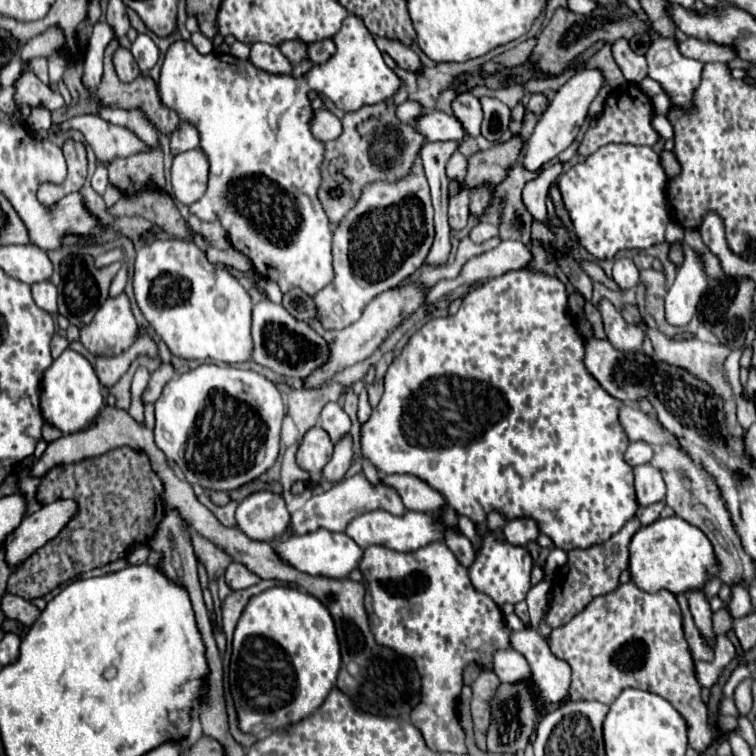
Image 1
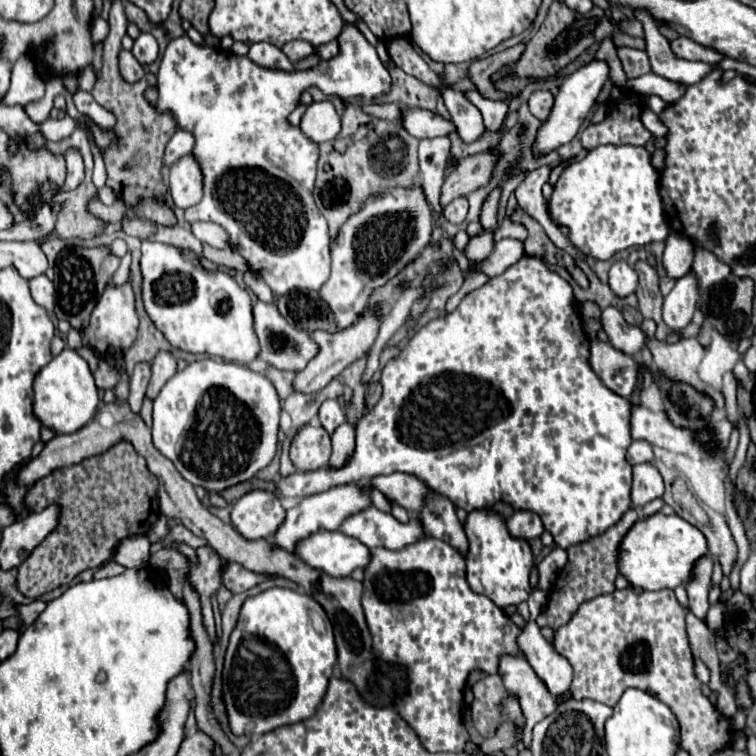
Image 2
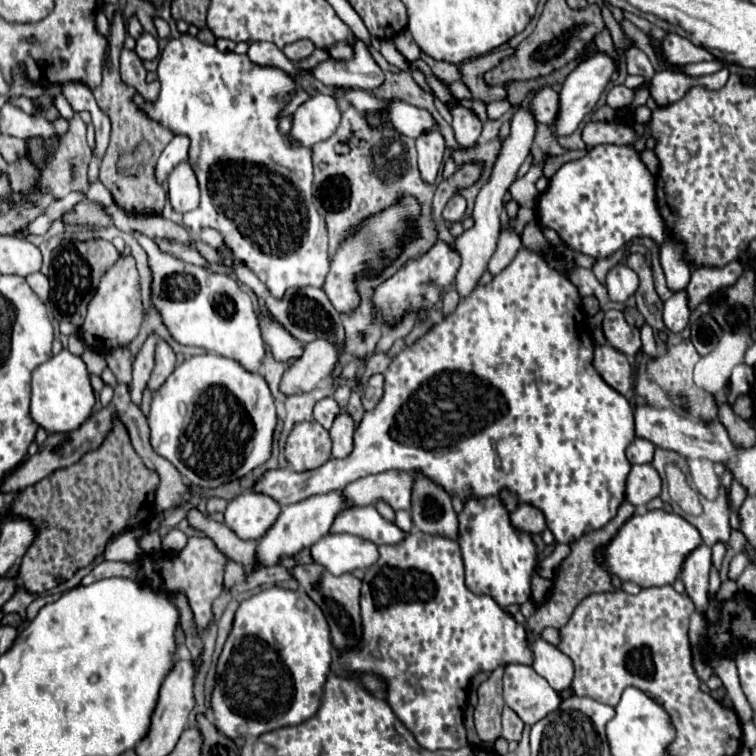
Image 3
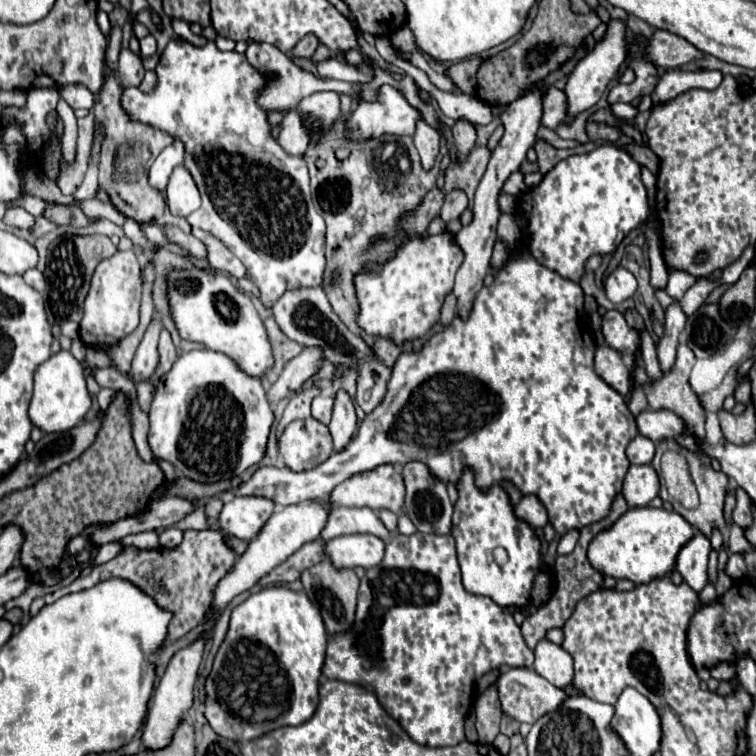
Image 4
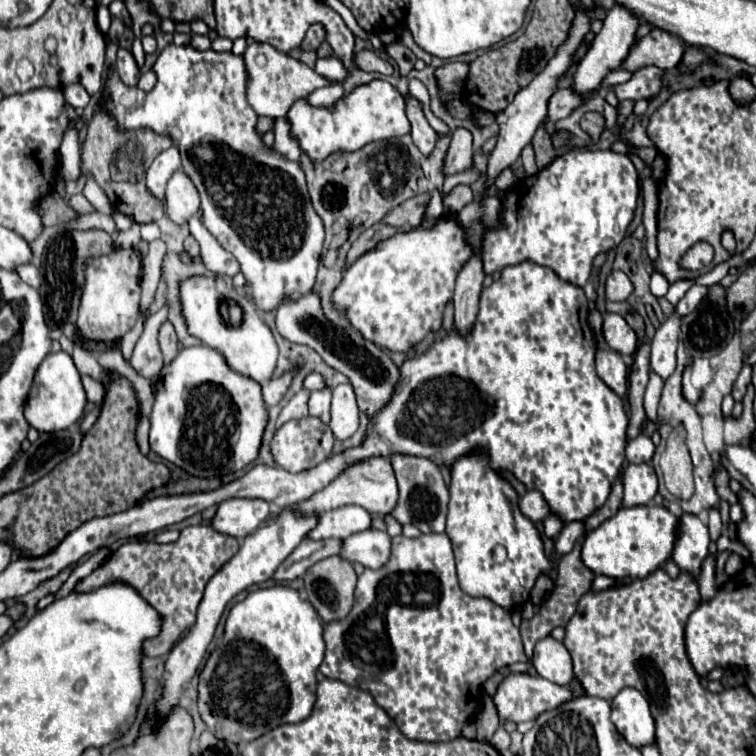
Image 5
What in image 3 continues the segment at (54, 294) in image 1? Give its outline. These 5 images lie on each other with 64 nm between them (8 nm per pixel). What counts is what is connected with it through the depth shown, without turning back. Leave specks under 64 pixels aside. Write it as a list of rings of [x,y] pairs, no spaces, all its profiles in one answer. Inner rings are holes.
[[[36,272],[32,276],[26,276],[26,280],[28,280],[28,286],[34,290],[34,294],[44,304],[48,304],[48,300],[50,300],[50,282],[48,282],[48,278],[42,272]]]

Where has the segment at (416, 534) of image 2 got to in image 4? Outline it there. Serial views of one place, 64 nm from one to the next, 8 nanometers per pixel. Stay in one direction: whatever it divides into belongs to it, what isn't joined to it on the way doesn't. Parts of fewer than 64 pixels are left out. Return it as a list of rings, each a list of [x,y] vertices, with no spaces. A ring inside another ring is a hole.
[[[334,508],[324,528],[322,540],[342,534],[372,534],[380,540],[388,540],[392,536],[392,532],[382,524],[372,508]]]

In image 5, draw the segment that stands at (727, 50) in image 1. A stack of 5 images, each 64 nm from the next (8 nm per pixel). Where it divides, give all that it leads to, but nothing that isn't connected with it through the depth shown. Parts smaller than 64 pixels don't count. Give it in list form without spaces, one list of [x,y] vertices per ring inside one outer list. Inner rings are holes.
[[[652,28],[648,36],[632,46],[628,58],[622,62],[622,68],[636,72],[638,68],[652,64],[670,70],[682,62],[686,48],[688,46],[678,36],[672,36],[670,32],[664,32],[660,28]]]

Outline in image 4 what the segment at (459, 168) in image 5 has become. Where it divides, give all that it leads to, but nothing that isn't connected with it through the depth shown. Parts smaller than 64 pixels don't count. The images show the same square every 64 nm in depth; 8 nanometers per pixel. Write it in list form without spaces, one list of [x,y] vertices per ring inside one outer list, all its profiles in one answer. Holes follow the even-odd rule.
[[[456,120],[456,124],[452,126],[452,134],[454,134],[454,142],[456,148],[460,152],[460,160],[464,160],[468,156],[468,152],[474,148],[476,142],[476,128],[472,122],[468,120]]]

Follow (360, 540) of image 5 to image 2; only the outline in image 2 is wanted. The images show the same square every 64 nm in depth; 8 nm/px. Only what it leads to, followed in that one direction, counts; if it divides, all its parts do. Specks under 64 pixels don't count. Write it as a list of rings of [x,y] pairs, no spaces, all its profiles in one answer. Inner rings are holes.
[[[328,530],[300,540],[294,552],[312,570],[326,572],[328,576],[350,576],[352,570],[364,568],[370,560],[370,550],[364,544],[342,532]]]

